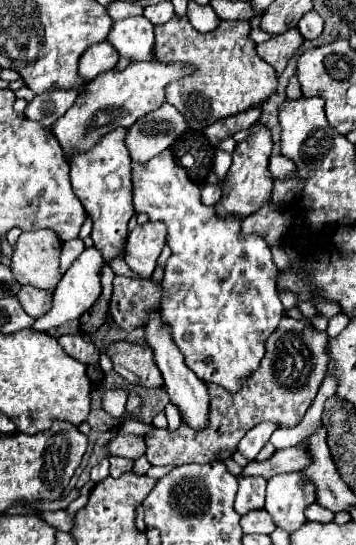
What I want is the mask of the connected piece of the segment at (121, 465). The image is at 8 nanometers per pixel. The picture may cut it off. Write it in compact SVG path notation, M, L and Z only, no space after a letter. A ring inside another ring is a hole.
M109 457L109 463L111 463L111 475L113 477L119 477L121 473L133 469L133 461L129 461L125 457Z

